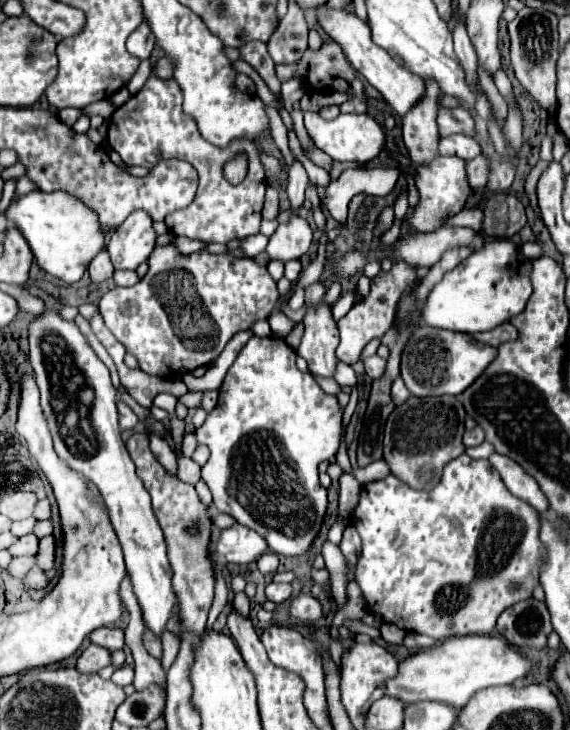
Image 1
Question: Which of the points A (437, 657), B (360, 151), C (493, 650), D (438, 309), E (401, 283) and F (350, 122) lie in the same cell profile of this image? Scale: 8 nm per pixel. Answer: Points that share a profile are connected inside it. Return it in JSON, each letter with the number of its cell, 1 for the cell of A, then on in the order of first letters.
{"A":1,"B":2,"C":1,"D":3,"E":4,"F":2}

